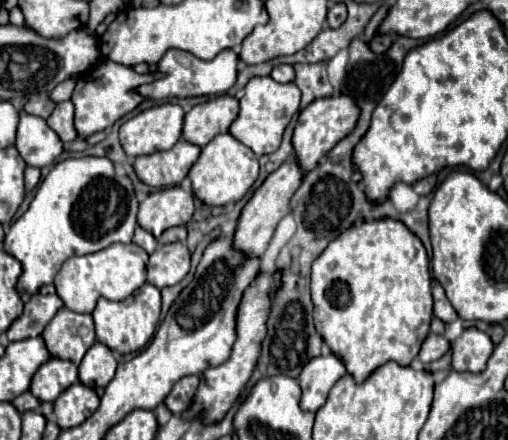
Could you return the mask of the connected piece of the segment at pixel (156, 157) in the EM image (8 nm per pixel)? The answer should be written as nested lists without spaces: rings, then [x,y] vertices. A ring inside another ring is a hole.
[[[177,141],[169,151],[157,151],[153,155],[141,155],[133,161],[137,177],[151,187],[175,187],[181,185],[189,169],[199,157],[199,147],[187,141]]]

